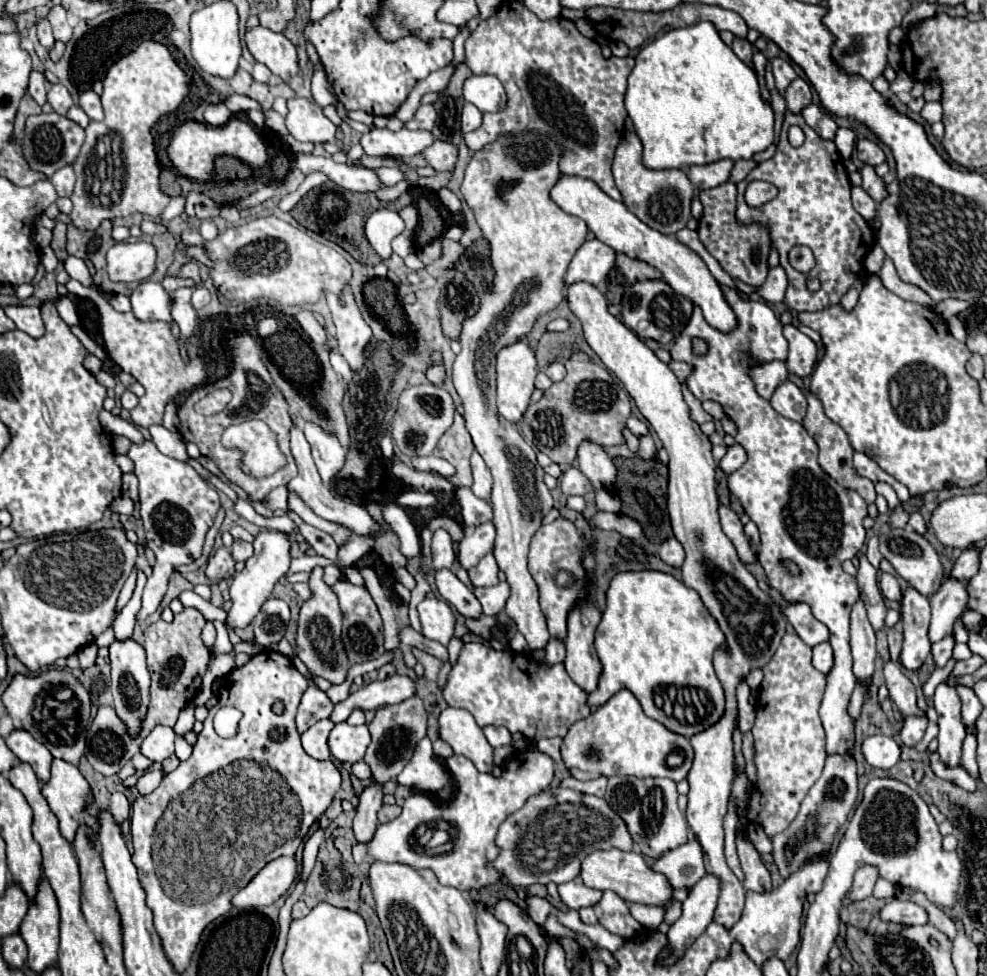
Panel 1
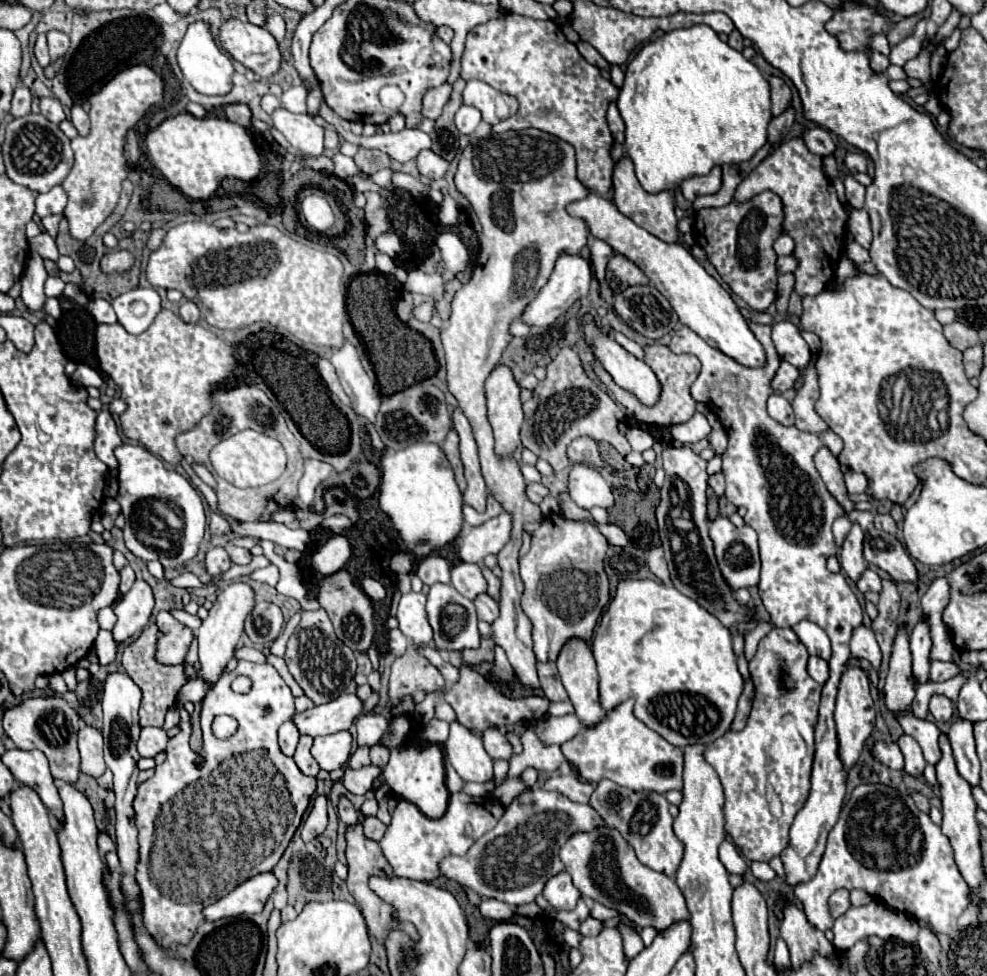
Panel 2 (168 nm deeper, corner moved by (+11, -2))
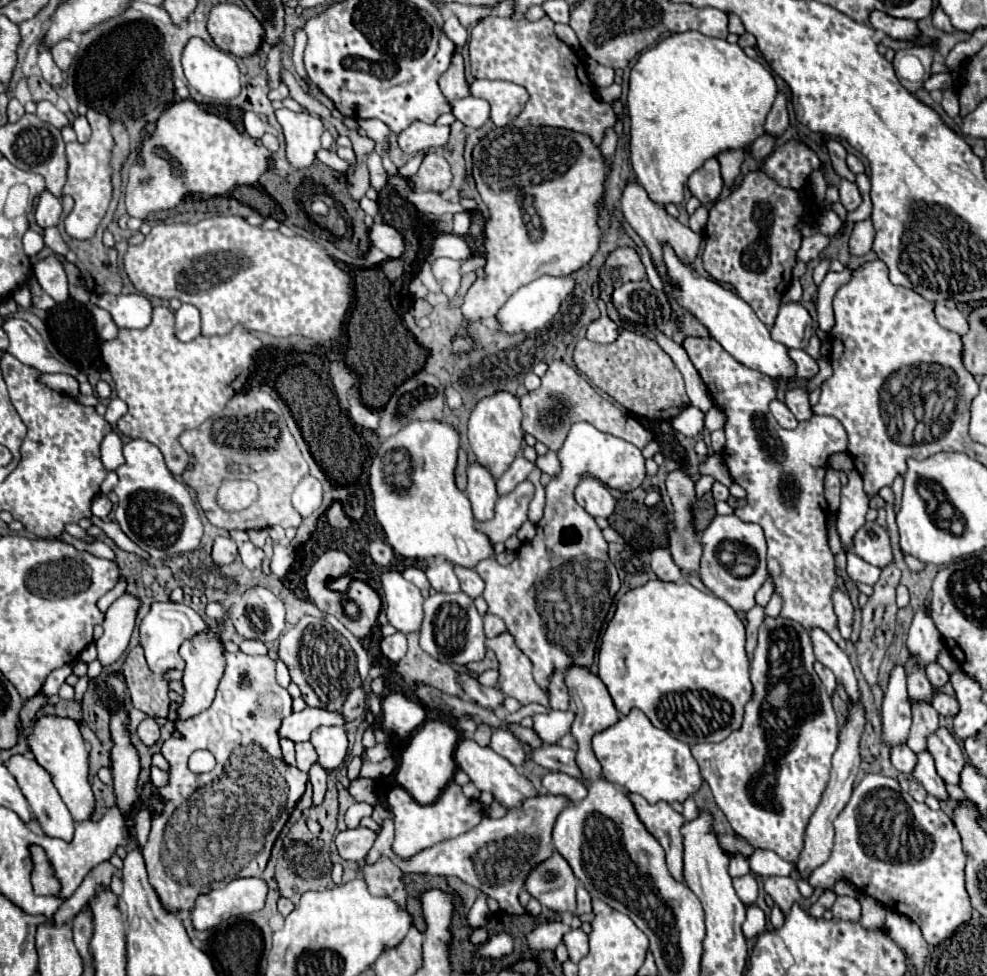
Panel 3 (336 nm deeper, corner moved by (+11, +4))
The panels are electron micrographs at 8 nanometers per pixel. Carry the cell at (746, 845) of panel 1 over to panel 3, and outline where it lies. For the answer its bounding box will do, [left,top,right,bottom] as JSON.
[741,905,765,939]

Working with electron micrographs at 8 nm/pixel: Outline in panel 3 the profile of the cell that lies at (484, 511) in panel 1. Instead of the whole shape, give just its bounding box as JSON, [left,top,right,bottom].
[497,457,535,497]

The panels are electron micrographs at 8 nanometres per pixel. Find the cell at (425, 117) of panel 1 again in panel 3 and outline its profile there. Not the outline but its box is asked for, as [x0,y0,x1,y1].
[439,53,469,103]

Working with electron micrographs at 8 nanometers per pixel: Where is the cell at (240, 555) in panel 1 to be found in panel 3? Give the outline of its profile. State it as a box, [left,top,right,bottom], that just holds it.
[239,541,263,569]

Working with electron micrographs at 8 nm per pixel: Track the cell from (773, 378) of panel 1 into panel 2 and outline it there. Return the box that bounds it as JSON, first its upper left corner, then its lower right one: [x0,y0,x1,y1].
[773,361,801,393]

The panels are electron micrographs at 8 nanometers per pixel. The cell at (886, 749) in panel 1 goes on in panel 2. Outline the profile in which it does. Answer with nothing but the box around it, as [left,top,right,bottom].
[873,743,903,771]

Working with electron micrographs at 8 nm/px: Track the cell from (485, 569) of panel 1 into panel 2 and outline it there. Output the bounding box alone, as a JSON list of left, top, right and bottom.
[451,563,487,599]

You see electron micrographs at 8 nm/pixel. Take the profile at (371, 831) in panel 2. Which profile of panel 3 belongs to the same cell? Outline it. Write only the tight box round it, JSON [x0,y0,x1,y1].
[335,827,377,861]

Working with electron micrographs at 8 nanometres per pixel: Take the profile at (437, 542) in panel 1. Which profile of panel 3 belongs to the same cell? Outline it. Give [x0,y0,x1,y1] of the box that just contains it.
[425,559,459,593]

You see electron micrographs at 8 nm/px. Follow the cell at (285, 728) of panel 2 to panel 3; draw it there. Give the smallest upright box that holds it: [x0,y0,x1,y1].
[281,739,295,765]

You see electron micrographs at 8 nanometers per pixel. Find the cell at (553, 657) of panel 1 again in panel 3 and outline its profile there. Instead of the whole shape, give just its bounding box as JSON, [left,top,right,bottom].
[549,673,569,709]

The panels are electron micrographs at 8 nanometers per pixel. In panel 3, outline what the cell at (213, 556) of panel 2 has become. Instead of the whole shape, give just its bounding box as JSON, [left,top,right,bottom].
[211,537,237,565]

